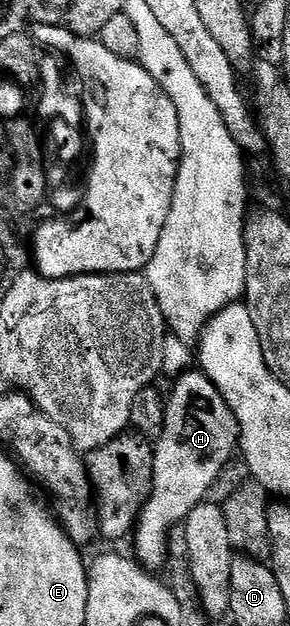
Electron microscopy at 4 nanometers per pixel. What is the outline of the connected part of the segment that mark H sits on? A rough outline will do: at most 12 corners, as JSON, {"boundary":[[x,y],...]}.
{"boundary":[[201,370],[183,372],[154,444],[133,533],[158,570],[170,531],[240,448],[238,419]]}

